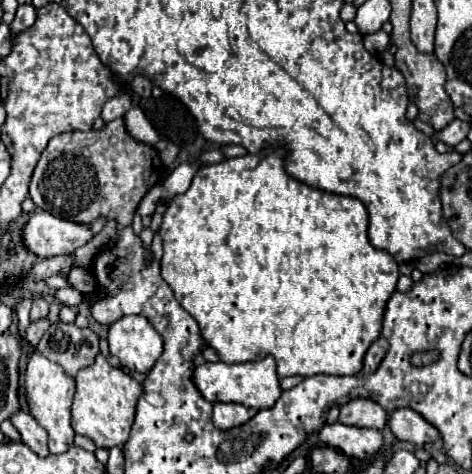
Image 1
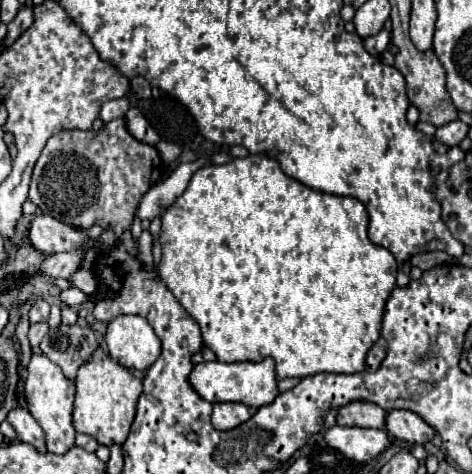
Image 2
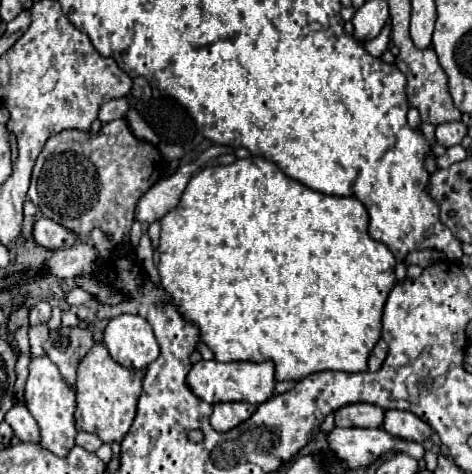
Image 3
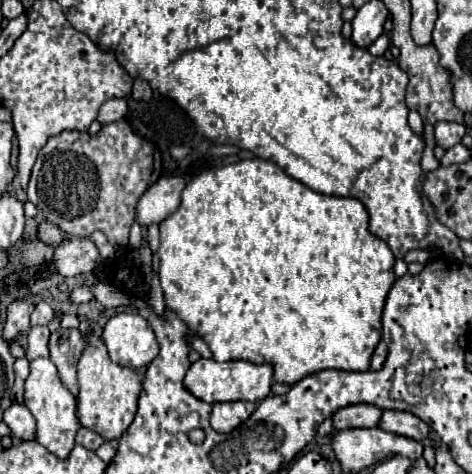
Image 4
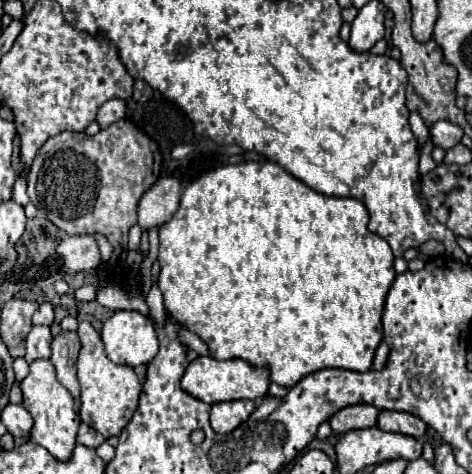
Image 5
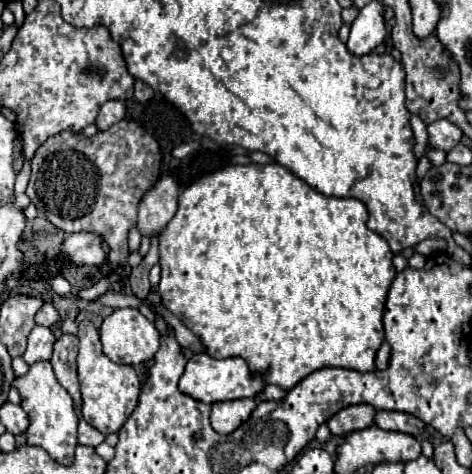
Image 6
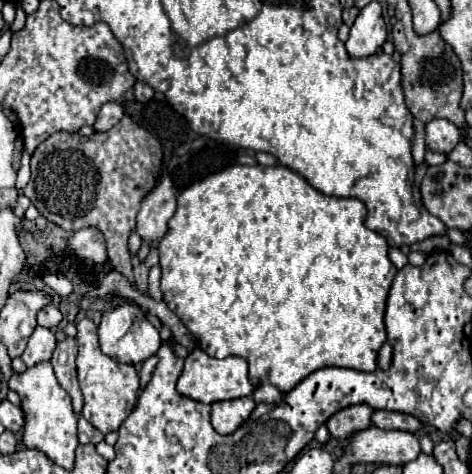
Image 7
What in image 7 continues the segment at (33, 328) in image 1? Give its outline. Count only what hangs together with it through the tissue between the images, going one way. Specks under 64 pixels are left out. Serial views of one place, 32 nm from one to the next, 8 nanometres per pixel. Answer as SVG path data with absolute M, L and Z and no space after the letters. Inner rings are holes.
M36 326L32 336L30 336L30 340L28 340L28 346L26 346L24 354L22 354L22 360L24 360L26 366L34 366L38 362L50 360L54 348L56 348L54 332L48 330L48 328Z

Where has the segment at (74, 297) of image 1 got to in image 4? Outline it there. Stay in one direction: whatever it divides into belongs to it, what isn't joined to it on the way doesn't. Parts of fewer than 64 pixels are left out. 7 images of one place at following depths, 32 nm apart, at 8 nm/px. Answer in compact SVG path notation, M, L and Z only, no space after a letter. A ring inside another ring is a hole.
M80 286L80 288L76 288L76 290L72 290L70 292L70 302L72 304L82 304L82 302L90 302L94 296L92 296L92 292L90 292L90 288L88 286Z

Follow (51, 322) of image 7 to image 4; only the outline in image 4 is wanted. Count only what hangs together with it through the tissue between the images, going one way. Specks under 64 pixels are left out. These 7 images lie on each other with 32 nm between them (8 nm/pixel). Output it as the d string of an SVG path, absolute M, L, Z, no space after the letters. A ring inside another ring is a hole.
M40 302L36 304L34 312L32 312L32 324L48 324L54 316L54 310L48 302Z

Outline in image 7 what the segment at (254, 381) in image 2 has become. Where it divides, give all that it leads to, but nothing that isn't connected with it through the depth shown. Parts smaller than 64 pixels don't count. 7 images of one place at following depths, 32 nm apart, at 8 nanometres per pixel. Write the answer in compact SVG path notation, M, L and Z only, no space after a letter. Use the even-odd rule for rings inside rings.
M196 348L184 362L184 370L180 374L178 386L176 390L192 400L198 402L220 402L220 400L234 400L234 398L244 398L244 396L252 396L254 390L258 388L258 384L254 384L248 378L248 364L244 358L238 356L228 356L228 358L212 358L208 356L204 350Z

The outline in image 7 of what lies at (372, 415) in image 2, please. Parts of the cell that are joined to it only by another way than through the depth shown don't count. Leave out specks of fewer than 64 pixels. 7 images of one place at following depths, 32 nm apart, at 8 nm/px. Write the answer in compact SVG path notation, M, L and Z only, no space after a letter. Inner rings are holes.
M368 404L348 406L348 408L336 412L326 422L326 426L334 438L348 438L354 432L370 428L372 426L372 414L374 414L374 408L370 408Z

